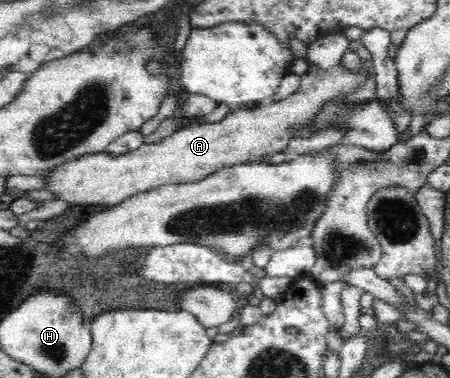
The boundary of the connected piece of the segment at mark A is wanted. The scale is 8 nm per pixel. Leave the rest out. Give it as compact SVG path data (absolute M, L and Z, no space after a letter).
M364 64L359 71L346 69L342 65L336 65L324 69L312 68L302 75L299 88L288 97L268 103L268 106L256 105L256 110L247 108L233 109L220 122L202 123L201 125L188 125L167 136L158 143L144 143L140 148L126 152L126 154L108 154L99 152L100 156L84 156L84 160L76 160L76 164L68 164L68 168L60 168L60 172L47 172L48 176L40 176L46 179L45 189L55 195L56 199L62 199L68 204L79 205L104 205L107 208L124 202L132 196L140 193L154 191L156 188L168 185L184 184L184 182L196 182L218 172L220 169L230 167L240 162L254 162L254 158L270 158L270 154L282 152L286 144L298 136L294 136L294 128L308 126L310 122L316 122L316 114L324 108L326 102L330 102L336 96L350 94L358 88L358 84L366 82L370 66Z

